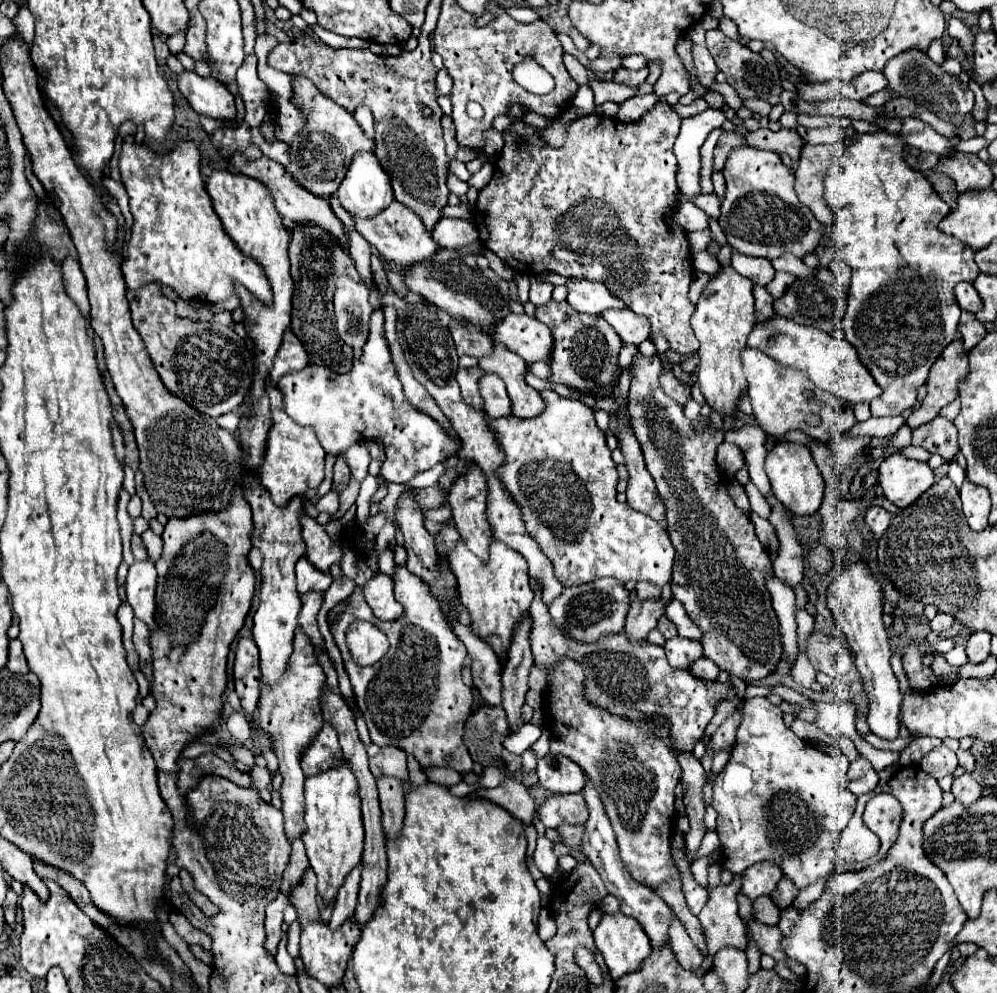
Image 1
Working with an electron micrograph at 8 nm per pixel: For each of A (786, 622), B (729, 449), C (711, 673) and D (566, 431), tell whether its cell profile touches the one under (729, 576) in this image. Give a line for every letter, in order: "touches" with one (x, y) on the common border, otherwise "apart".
A: touches (776, 615)
B: touches (718, 463)
C: touches (712, 661)
D: touches (673, 549)

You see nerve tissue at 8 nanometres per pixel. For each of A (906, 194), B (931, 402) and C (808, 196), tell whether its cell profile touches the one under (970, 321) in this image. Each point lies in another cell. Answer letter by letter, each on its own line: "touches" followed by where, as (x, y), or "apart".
A: touches (959, 322)
B: touches (963, 343)
C: apart

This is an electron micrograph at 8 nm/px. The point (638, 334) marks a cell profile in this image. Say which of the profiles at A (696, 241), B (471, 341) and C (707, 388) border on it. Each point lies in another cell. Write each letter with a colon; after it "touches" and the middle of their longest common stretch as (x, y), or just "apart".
A: apart
B: apart
C: apart

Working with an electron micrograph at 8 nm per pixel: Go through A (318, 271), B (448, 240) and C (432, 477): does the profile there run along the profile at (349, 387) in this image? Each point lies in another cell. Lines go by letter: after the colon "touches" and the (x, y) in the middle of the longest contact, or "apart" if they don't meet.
A: touches (330, 369)
B: apart
C: touches (425, 470)

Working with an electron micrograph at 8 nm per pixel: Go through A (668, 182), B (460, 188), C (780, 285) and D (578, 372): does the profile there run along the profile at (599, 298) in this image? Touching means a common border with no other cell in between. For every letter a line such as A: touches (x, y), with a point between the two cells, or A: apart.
A: touches (607, 287)
B: apart
C: apart
D: touches (580, 312)

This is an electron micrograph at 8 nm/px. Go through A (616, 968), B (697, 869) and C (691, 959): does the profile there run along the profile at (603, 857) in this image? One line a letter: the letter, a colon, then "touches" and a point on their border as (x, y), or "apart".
A: touches (639, 925)
B: apart
C: touches (668, 930)

